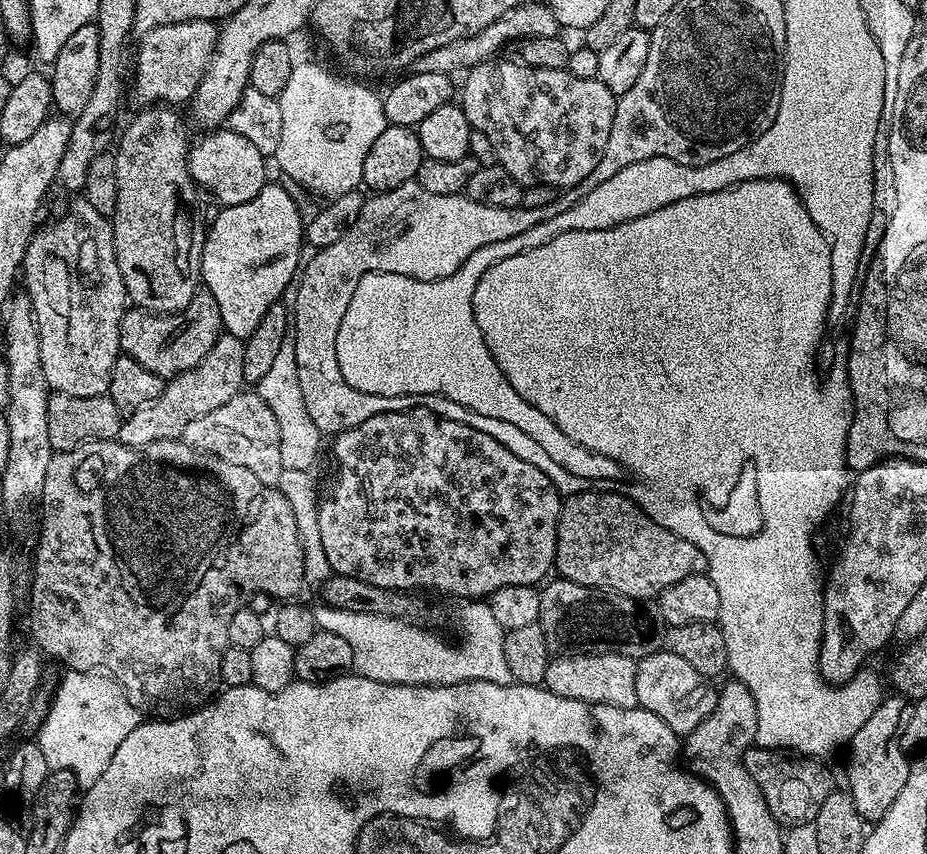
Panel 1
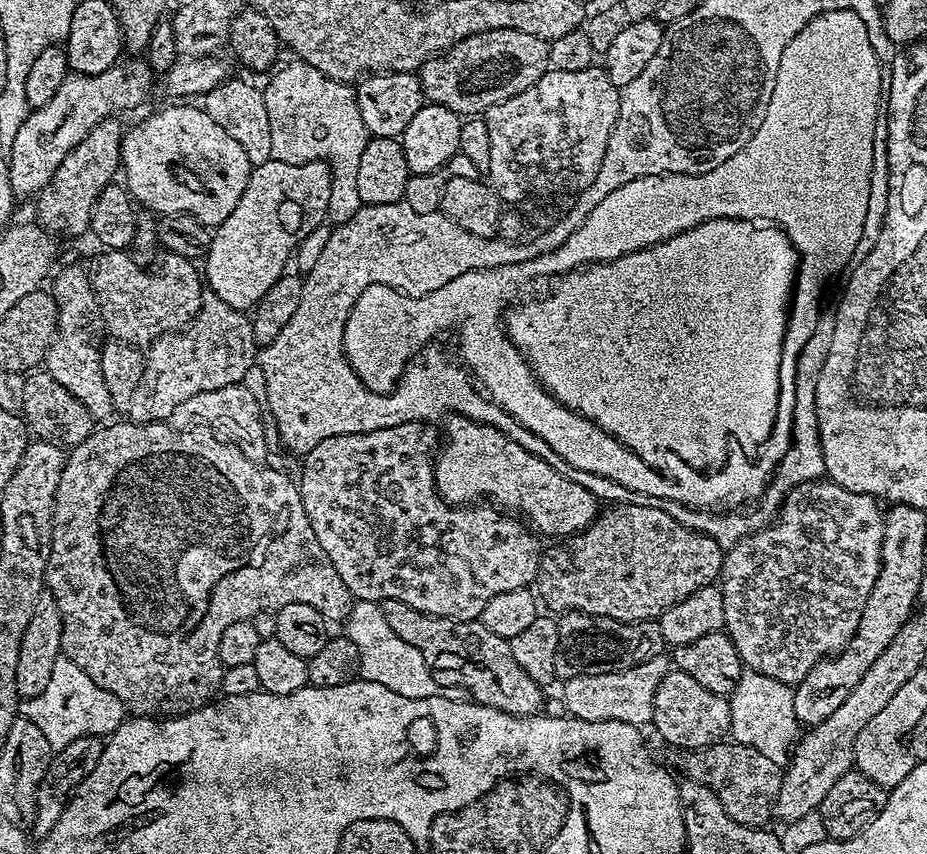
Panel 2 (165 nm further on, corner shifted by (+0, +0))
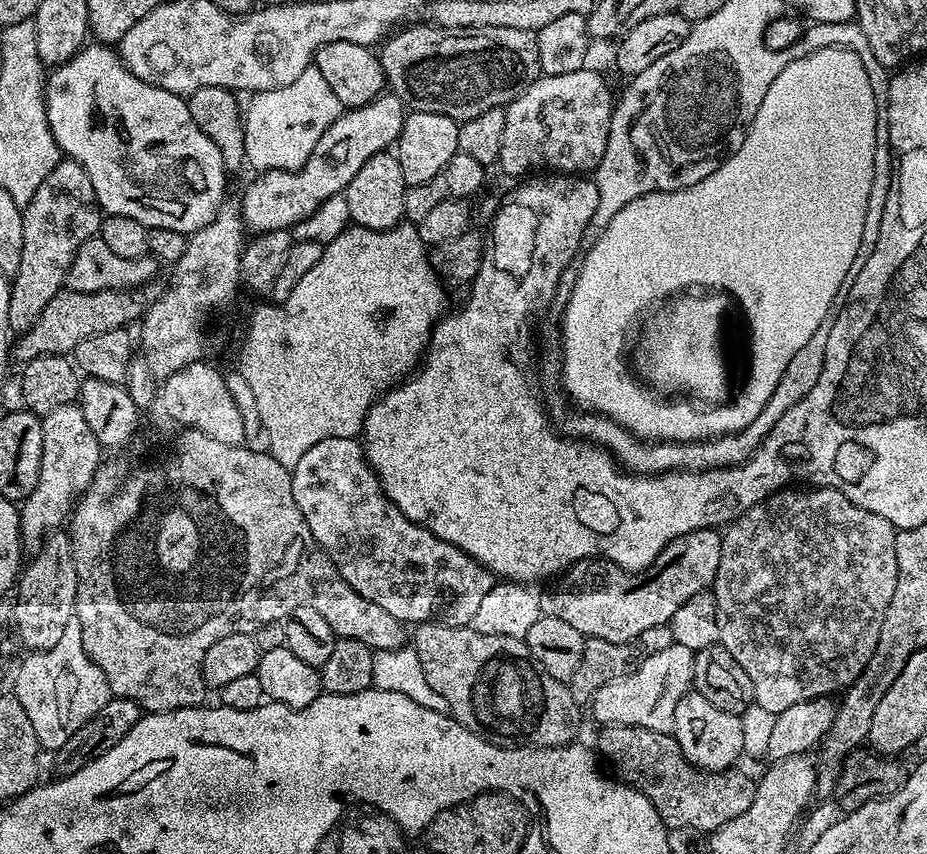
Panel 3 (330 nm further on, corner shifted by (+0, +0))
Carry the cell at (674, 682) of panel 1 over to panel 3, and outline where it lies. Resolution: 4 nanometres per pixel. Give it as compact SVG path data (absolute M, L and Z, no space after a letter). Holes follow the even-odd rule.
M689 690L678 702L671 733L685 758L702 772L727 772L735 765L732 763L736 759L744 756L740 717L718 710L714 702L702 698L702 694L695 690Z

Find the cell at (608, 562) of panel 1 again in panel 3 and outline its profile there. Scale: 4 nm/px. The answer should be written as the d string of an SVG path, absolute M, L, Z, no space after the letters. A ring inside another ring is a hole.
M700 528L674 538L658 554L654 570L627 572L608 560L585 558L568 567L551 585L552 592L539 593L540 610L543 615L562 618L589 640L602 638L606 642L632 644L650 626L668 624L686 598L711 589L720 559L722 535L714 528Z

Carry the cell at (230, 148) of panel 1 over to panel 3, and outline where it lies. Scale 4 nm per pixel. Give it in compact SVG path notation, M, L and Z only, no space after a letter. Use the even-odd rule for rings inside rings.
M92 42L81 48L75 56L71 56L66 63L55 65L46 76L44 109L48 115L48 125L52 131L54 142L67 159L77 160L84 167L90 183L94 186L96 201L100 203L101 209L107 215L124 215L126 218L134 218L135 221L144 224L147 229L166 227L167 230L191 234L209 224L218 214L221 204L226 199L224 187L228 184L229 176L222 162L222 154L218 154L218 146L214 146L214 142L210 142L210 138L206 138L206 134L202 134L202 130L194 122L194 118L190 118L188 101L185 97L170 94L170 90L162 90L158 86L150 86L146 82L142 82L125 66L115 47Z

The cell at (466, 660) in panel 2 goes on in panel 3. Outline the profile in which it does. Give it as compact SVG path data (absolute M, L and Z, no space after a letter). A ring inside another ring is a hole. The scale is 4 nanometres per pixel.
M418 624L411 629L410 647L418 654L418 662L422 666L422 674L426 674L426 682L430 682L430 690L438 690L438 694L442 694L446 698L446 706L448 712L462 726L466 726L466 730L477 732L483 740L490 744L498 744L501 746L527 746L529 748L561 748L563 744L573 743L578 726L580 724L580 712L582 712L579 704L574 702L572 689L565 684L563 680L555 680L550 678L550 674L546 674L546 670L542 670L542 666L536 663L536 659L530 654L528 645L518 638L506 638L505 636L487 636L486 634L478 634L470 626L463 628L455 628L449 624Z

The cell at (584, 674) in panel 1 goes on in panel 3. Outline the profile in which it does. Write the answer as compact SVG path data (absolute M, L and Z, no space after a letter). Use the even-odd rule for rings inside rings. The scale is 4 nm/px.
M671 644L658 654L650 654L639 661L627 676L614 682L606 682L590 701L590 709L604 726L625 724L655 732L671 732L674 726L674 710L678 702L693 687L694 653L686 646Z

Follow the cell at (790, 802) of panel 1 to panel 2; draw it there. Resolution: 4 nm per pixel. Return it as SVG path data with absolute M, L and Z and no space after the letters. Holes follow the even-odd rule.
M717 742L709 744L707 748L685 751L677 755L680 757L676 764L687 779L714 790L714 794L718 794L718 802L722 802L726 814L730 814L734 822L745 824L748 828L767 825L767 820L773 819L778 790L784 781L781 765L770 762L770 758L745 744L724 743Z

